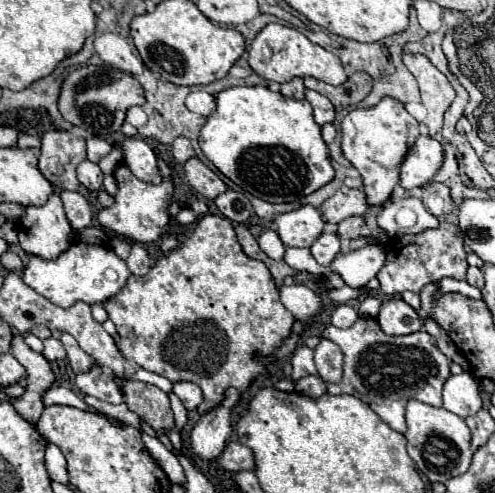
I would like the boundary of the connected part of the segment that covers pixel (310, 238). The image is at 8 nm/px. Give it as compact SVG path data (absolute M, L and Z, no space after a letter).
M302 206L294 212L280 214L276 220L276 232L284 246L308 248L322 234L324 220L314 206Z

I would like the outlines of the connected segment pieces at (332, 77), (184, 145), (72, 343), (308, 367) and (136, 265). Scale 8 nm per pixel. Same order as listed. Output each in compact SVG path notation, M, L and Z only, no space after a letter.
M268 24L264 26L258 36L252 40L248 50L248 64L258 76L264 80L274 80L274 82L290 82L292 78L300 76L312 76L328 84L344 84L348 80L342 62L338 60L336 54L324 50L318 44L312 44L302 32L298 32L292 26L282 26L282 24Z
M178 136L174 142L172 142L172 156L176 158L176 162L186 162L188 158L194 156L194 150L192 150L192 144L186 136Z
M62 334L62 344L66 348L66 354L68 354L68 362L72 366L72 370L78 374L78 372L84 372L92 366L92 358L78 346L78 342L70 336L70 334Z
M300 344L294 350L294 354L290 358L290 364L292 364L292 380L298 380L298 378L304 378L304 376L316 374L314 350L310 350L306 344Z
M132 244L132 252L126 258L126 266L132 274L148 274L148 270L150 270L148 252L140 244Z

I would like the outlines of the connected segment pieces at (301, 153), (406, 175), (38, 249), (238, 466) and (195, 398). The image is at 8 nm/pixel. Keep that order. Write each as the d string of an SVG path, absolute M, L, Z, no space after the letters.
M236 86L222 90L216 96L216 112L202 126L198 140L208 162L212 162L226 178L230 178L242 190L266 202L300 200L320 190L334 178L328 148L322 140L320 126L314 122L312 106L308 104L308 100L284 98L278 92L270 92L266 86Z
M420 136L400 166L400 186L410 192L414 186L430 182L440 166L442 144L430 136Z
M52 194L44 206L28 206L20 220L20 248L42 260L56 260L72 244L72 228L66 218L62 200Z
M228 442L222 458L220 458L220 466L230 470L230 472L240 472L240 470L254 470L256 462L254 462L254 452L240 444L240 442Z
M188 380L174 382L172 392L182 400L182 404L186 406L186 410L194 410L202 402L202 390L194 382L188 382Z

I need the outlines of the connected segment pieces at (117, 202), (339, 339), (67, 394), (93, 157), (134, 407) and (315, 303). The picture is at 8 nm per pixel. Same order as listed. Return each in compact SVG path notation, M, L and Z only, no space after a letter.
M122 164L118 166L118 170L114 172L114 178L118 182L118 192L114 196L114 204L110 208L102 208L98 212L98 222L116 232L118 236L124 236L132 242L140 242L140 244L150 244L160 240L164 226L170 220L170 212L168 206L172 202L172 182L170 178L164 178L160 184L146 184L138 178L134 178L134 174L130 174L128 166Z
M358 318L350 328L326 326L322 338L338 344L344 354L344 378L340 384L328 384L328 392L334 396L358 396L396 432L406 432L404 410L408 400L442 406L442 386L450 376L450 362L436 344L432 344L426 330L406 336L388 336L374 318Z
M52 386L52 388L44 394L44 404L46 404L46 406L52 406L52 404L66 404L66 406L76 406L76 408L80 408L80 410L96 412L94 408L86 406L86 402L84 402L82 398L78 398L72 390L62 388L62 386Z
M92 136L92 138L88 138L88 160L90 162L100 162L106 154L110 154L110 150L112 150L112 146L104 140L104 138L98 138L98 136Z
M122 380L120 384L126 394L128 408L144 418L154 430L168 430L174 424L170 418L170 400L166 392L146 382Z
M302 284L280 286L280 300L294 314L296 320L308 320L324 308L322 296Z

